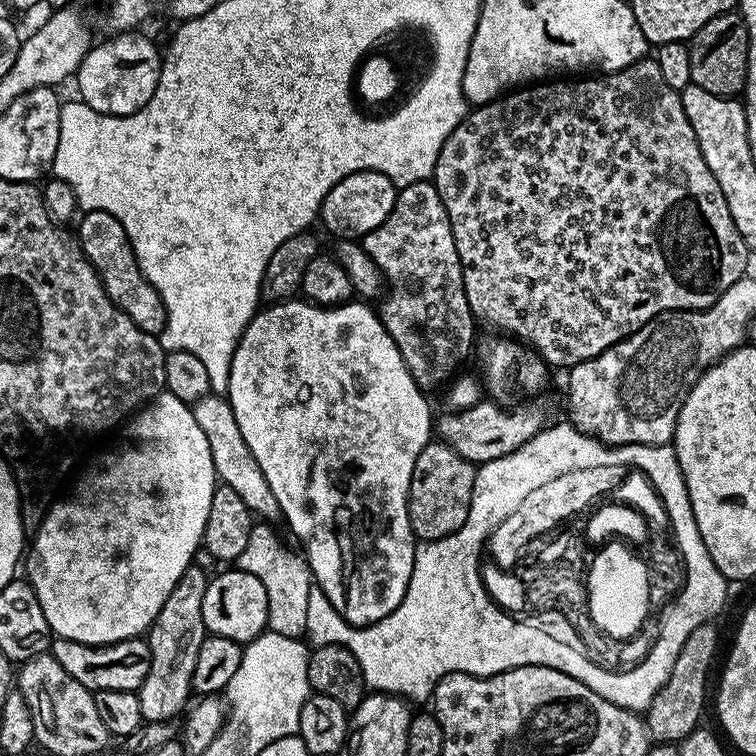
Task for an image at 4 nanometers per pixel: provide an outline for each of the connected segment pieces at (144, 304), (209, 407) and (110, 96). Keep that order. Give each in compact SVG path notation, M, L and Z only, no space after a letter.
M102 210L84 212L81 217L80 232L78 231L80 248L100 276L108 297L124 310L130 322L134 322L134 326L159 334L164 329L168 312L164 309L158 290L154 290L154 286L150 286L150 282L142 274L130 242L126 238L126 230L122 230L122 222L118 222L118 218Z
M209 394L193 403L191 409L194 422L202 426L202 434L206 434L206 442L210 442L210 458L214 462L219 483L236 491L241 496L242 502L246 502L248 509L257 517L268 522L279 517L281 513L278 498L274 496L274 490L270 490L270 482L266 482L258 462L254 462L254 454L250 454L246 438L242 438L242 430L238 430L238 422L227 399L220 394Z
M139 31L109 35L109 40L93 43L76 71L74 83L79 99L86 106L107 116L129 116L137 112L154 94L160 77L161 53Z

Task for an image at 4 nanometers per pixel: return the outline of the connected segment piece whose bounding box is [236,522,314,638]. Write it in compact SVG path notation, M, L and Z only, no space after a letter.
M264 522L253 525L246 550L242 550L236 566L239 571L250 573L258 578L266 589L267 631L300 638L306 633L306 602L314 586L312 572L301 555L283 548L277 536L269 528L271 527Z

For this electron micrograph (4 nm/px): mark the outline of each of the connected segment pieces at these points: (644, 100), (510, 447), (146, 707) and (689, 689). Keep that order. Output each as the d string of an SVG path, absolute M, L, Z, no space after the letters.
M645 58L626 66L622 70L600 74L595 78L597 80L572 80L569 84L536 82L531 86L509 91L503 98L491 100L489 104L473 107L462 123L446 138L446 142L438 154L438 162L432 171L432 180L442 198L442 206L446 206L446 214L450 218L450 230L454 234L454 246L458 246L464 289L472 315L478 318L483 327L485 324L486 327L493 328L496 334L507 334L509 337L519 338L521 341L527 342L531 351L540 356L545 364L553 369L570 370L576 364L581 364L598 354L602 354L610 346L614 346L620 340L625 340L627 336L634 334L642 326L646 326L646 322L650 322L655 316L661 316L664 312L691 312L701 308L709 308L711 304L718 302L718 298L722 294L726 294L726 290L730 290L730 286L734 286L734 282L741 280L749 271L748 256L750 256L750 249L746 246L746 242L742 242L742 234L738 234L738 226L734 226L734 218L730 218L730 206L726 206L726 198L722 198L722 190L718 186L714 174L710 174L710 166L706 166L706 162L702 158L702 150L698 146L694 126L690 126L690 118L686 118L686 110L680 101L680 93L670 86L666 86L666 81L662 79L662 70L658 70L658 62L655 58Z
M484 398L479 403L464 408L460 411L448 410L444 417L437 419L434 424L434 432L438 437L439 443L449 444L458 454L462 454L462 458L466 458L470 463L477 466L490 462L494 458L502 458L506 454L510 454L514 450L521 448L530 438L534 438L534 434L538 434L549 423L548 412L542 405L536 401L536 398L529 404L520 404L511 412L508 408L499 408L497 401L492 398Z
M199 566L188 568L182 578L178 578L178 586L170 590L170 598L166 598L162 610L158 610L158 618L154 618L146 633L150 646L150 674L138 690L141 714L145 721L175 721L176 715L185 711L189 703L188 696L193 695L192 679L194 665L198 663L198 646L202 646L206 635L202 598L206 598L209 579L209 573L204 573Z
M715 623L698 626L682 644L682 650L670 670L670 678L654 694L646 713L648 734L656 742L679 742L701 727L700 715L704 712L704 699L708 696L708 671L720 644L720 632Z

